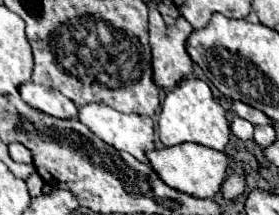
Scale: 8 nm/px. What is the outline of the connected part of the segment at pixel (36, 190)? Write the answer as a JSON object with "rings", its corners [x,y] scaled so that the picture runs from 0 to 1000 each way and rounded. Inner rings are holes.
{"rings":[[[118,800],[118,809],[97,828],[97,865],[104,865],[104,902],[111,902],[111,912],[147,912],[161,847],[154,847],[154,828],[147,828],[133,800]]]}

